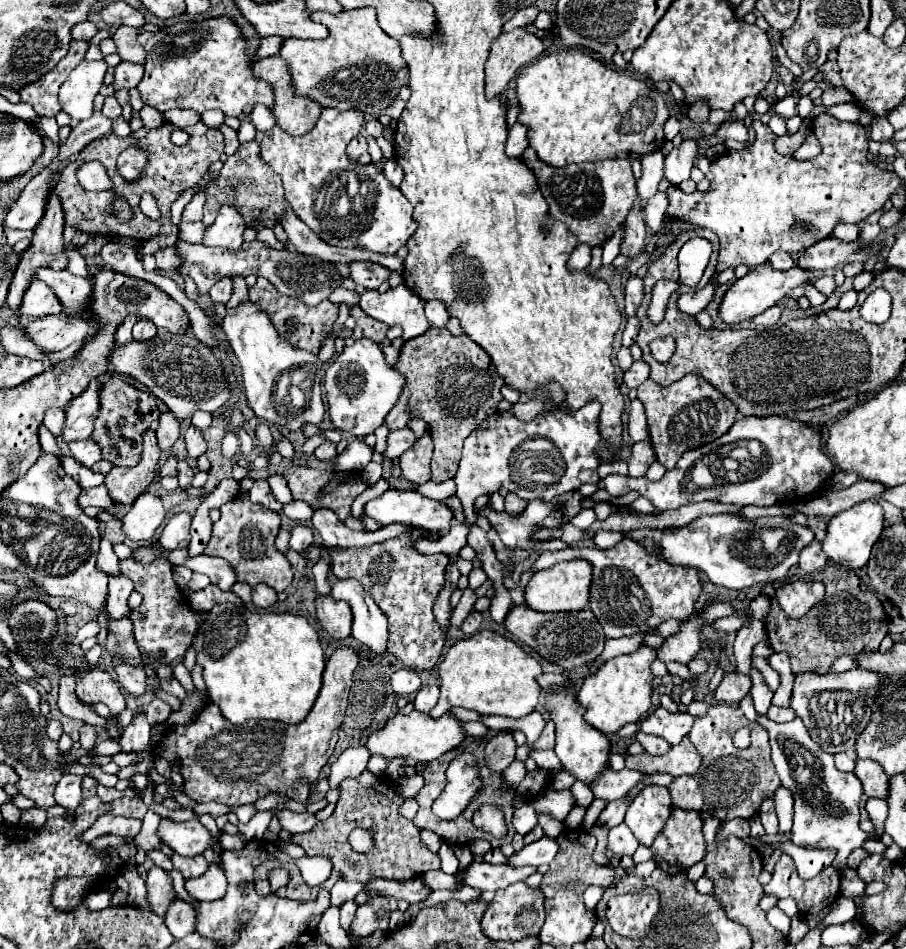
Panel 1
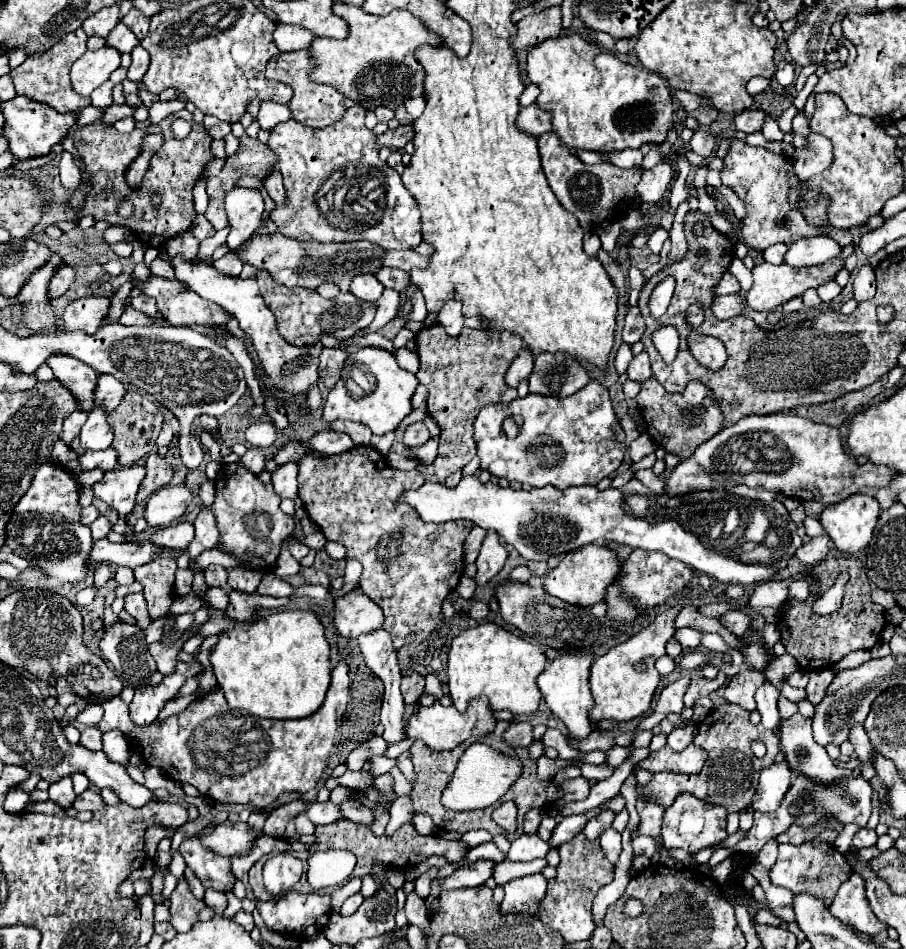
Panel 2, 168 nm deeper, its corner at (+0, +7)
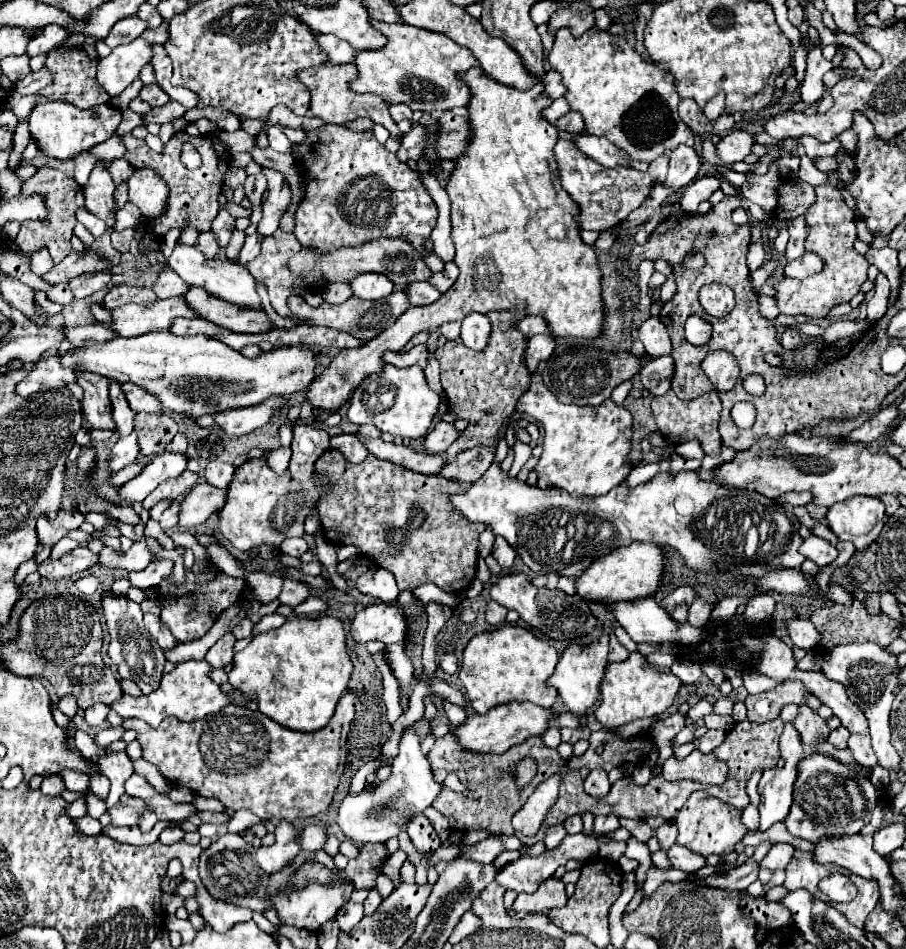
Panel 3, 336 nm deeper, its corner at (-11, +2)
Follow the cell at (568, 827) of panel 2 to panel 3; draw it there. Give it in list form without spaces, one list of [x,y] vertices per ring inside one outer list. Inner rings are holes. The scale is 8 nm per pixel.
[[[607,815],[607,817],[595,817],[595,823],[593,823],[593,831],[595,833],[609,833],[609,831],[615,831],[619,829],[619,817],[617,815]]]

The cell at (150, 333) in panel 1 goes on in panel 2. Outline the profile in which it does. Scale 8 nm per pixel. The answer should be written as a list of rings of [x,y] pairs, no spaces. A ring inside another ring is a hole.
[[[134,294],[134,296],[130,296],[130,304],[134,306],[134,310],[140,310],[140,312],[144,312],[148,316],[156,316],[158,314],[156,300],[152,300],[146,294]]]

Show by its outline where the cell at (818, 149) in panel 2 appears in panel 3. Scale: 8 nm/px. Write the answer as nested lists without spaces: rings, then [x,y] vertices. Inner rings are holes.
[[[839,171],[827,173],[827,183],[815,187],[815,203],[805,213],[808,227],[805,250],[823,257],[825,267],[819,275],[807,277],[803,281],[783,277],[775,285],[775,303],[783,315],[803,313],[809,317],[827,317],[833,305],[849,301],[853,295],[857,295],[863,281],[867,279],[869,263],[853,249],[853,243],[857,239],[853,209],[849,209],[837,185],[839,185]]]

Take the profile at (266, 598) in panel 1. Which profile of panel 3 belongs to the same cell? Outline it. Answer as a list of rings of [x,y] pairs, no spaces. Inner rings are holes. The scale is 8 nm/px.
[[[283,579],[283,589],[279,593],[279,601],[283,605],[289,605],[289,607],[295,607],[299,603],[303,603],[305,599],[309,597],[309,589],[305,583],[301,581],[293,581],[293,579]]]

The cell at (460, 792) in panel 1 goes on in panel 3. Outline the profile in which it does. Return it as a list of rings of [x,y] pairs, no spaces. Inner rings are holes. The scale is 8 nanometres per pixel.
[[[523,757],[523,761],[519,761],[519,765],[513,769],[513,779],[515,779],[515,785],[519,789],[523,789],[527,783],[533,781],[537,773],[537,765],[535,765],[535,759],[533,757]]]

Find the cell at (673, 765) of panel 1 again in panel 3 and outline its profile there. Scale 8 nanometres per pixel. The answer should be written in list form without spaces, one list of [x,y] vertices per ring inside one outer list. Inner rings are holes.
[[[699,749],[691,751],[685,759],[677,759],[671,755],[663,763],[663,773],[667,781],[679,781],[679,779],[691,779],[699,783],[711,783],[721,785],[727,777],[727,765],[719,761],[713,753],[705,755]]]

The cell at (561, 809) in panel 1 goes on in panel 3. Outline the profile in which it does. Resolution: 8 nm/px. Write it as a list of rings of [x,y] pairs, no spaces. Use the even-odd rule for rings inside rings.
[[[595,769],[585,779],[585,791],[593,797],[603,797],[609,793],[611,783],[607,781],[607,773],[603,769]]]

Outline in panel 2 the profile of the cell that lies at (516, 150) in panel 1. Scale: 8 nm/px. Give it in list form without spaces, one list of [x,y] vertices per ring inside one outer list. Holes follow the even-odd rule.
[[[530,104],[530,106],[526,106],[526,108],[520,110],[520,116],[516,120],[516,126],[520,130],[532,134],[532,136],[540,136],[540,134],[552,130],[550,118],[552,116],[546,110],[542,112],[542,108],[538,108],[538,104]]]

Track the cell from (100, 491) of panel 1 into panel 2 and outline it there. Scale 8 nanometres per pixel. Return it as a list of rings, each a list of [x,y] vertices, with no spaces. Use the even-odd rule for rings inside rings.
[[[134,464],[128,468],[106,472],[104,478],[92,486],[94,494],[118,512],[118,521],[112,526],[114,532],[119,534],[125,532],[126,514],[134,508],[134,498],[136,498],[138,486],[144,480],[144,476],[146,476],[146,466]]]

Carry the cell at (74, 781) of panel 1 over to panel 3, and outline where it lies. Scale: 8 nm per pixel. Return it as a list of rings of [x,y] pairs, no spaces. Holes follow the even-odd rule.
[[[117,803],[115,807],[109,807],[107,809],[109,817],[111,817],[111,823],[117,827],[117,825],[125,825],[125,827],[131,827],[131,825],[137,825],[137,819],[139,819],[139,813],[133,809],[133,807],[125,807],[121,803]]]

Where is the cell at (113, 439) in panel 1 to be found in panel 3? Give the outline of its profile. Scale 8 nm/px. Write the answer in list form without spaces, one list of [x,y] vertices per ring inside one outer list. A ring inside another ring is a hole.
[[[139,413],[135,417],[139,451],[145,457],[163,453],[167,443],[177,435],[177,421],[167,413]]]

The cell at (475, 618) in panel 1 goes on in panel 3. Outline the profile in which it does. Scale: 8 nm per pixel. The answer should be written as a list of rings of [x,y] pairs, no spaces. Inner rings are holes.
[[[491,601],[491,603],[487,605],[487,621],[489,621],[491,625],[495,625],[495,627],[503,625],[503,623],[505,623],[505,615],[507,615],[507,609],[505,609],[503,605],[499,605],[499,603],[495,603],[495,601]]]

